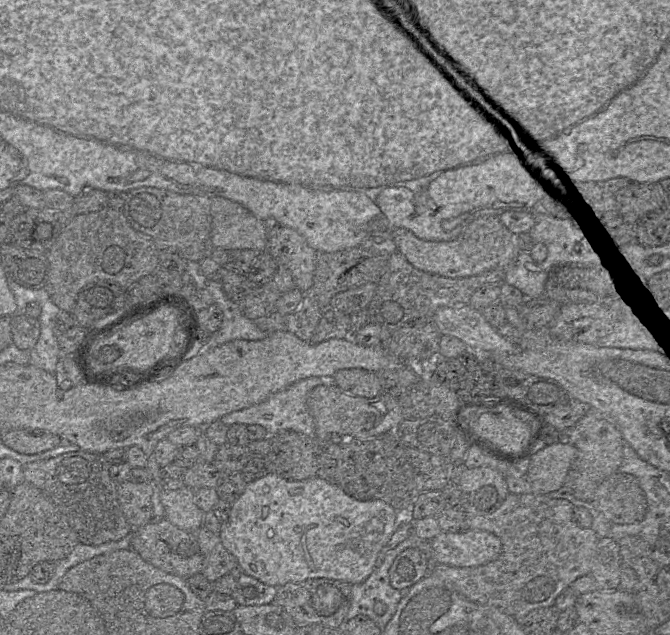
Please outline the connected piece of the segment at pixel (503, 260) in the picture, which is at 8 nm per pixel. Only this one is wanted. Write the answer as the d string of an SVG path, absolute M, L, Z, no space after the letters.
M497 216L474 219L457 238L449 241L423 240L404 228L396 229L391 234L397 252L415 268L448 278L465 278L498 268L508 268L519 254L518 235L511 233Z

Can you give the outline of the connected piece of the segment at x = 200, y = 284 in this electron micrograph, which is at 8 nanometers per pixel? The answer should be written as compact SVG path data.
M186 260L185 272L193 278L197 289L206 289L211 293L215 304L222 311L221 325L210 335L208 347L220 346L234 340L261 340L269 334L244 316L238 303L226 295L217 280L207 278L202 273L199 262Z

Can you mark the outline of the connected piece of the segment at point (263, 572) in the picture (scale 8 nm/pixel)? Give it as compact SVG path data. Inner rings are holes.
M269 473L248 482L244 492L231 505L219 538L232 554L238 571L265 585L282 587L313 579L330 579L351 585L364 582L374 571L377 557L395 532L402 515L381 500L359 501L338 486L317 476L306 480L286 480Z

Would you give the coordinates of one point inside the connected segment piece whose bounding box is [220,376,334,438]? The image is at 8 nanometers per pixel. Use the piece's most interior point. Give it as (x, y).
(287, 410)

